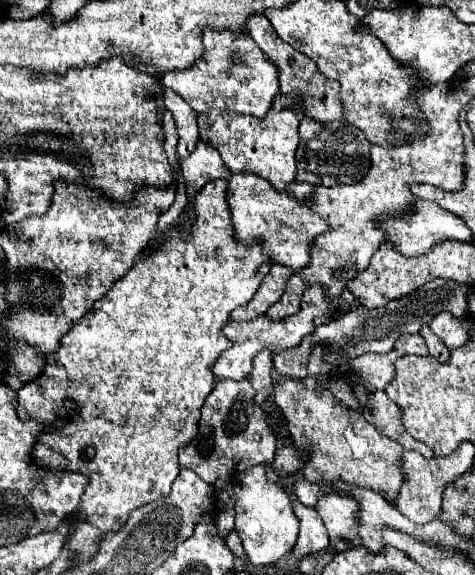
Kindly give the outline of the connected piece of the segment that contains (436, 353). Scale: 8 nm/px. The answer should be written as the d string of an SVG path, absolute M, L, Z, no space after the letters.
M422 327L420 329L420 335L424 337L424 341L428 345L428 351L430 351L430 355L436 361L440 361L440 363L448 363L450 361L450 349L438 339L438 335L430 327Z

